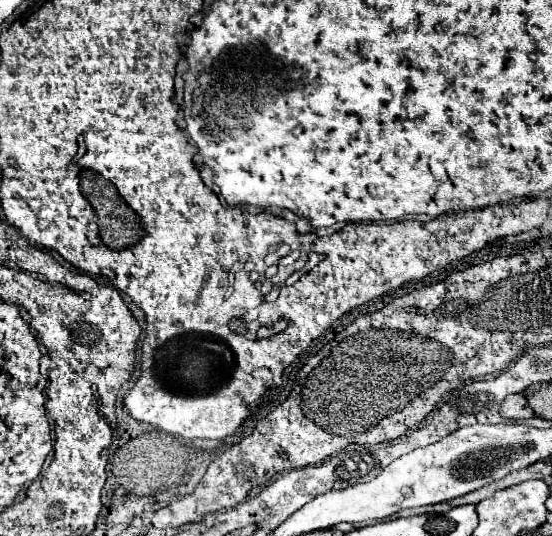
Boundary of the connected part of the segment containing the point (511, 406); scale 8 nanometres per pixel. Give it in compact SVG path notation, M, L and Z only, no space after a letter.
M511 395L511 397L507 397L507 401L503 401L501 415L507 419L513 419L513 421L521 421L521 419L535 417L535 411L529 407L525 395Z

